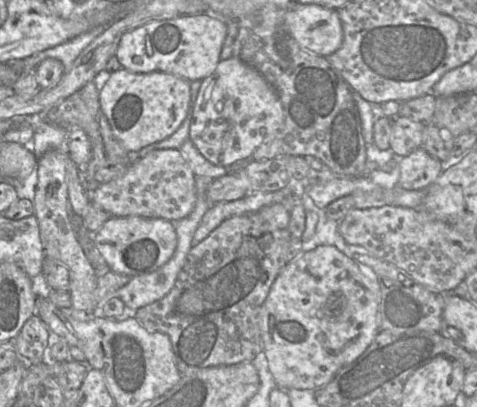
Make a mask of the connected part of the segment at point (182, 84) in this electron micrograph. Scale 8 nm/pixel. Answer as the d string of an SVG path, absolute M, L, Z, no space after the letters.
M125 68L111 72L109 79L100 90L101 112L106 116L114 136L128 151L138 151L150 144L171 136L185 120L191 100L190 81L170 73L154 71L134 73Z

